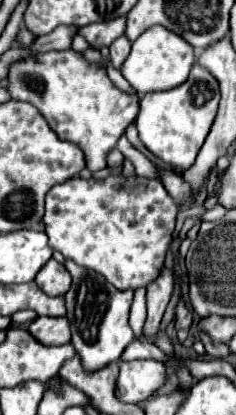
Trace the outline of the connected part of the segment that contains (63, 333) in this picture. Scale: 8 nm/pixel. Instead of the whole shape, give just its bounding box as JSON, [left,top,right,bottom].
[28,316,70,346]

